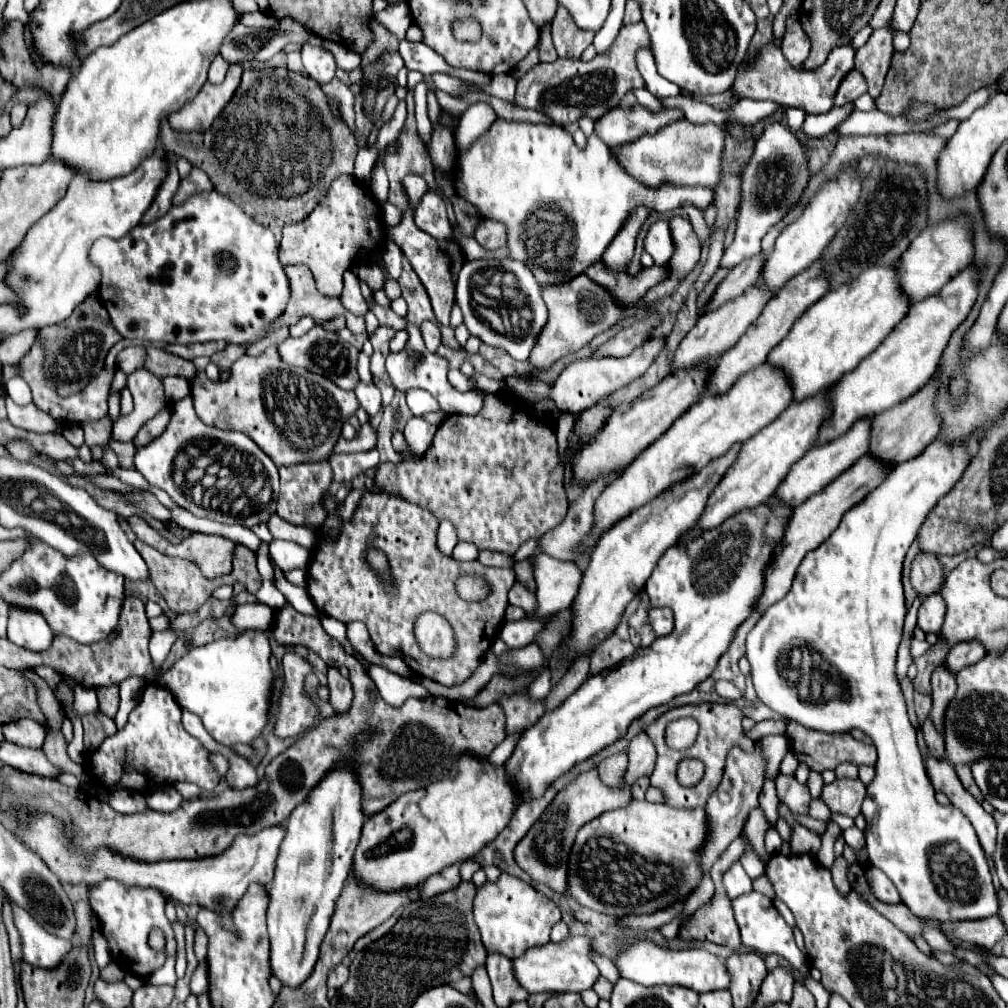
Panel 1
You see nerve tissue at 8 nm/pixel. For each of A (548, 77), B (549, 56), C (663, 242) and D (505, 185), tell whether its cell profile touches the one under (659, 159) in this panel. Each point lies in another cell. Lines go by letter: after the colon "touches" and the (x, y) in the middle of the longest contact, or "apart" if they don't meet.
A: apart
B: apart
C: apart
D: touches (661, 184)

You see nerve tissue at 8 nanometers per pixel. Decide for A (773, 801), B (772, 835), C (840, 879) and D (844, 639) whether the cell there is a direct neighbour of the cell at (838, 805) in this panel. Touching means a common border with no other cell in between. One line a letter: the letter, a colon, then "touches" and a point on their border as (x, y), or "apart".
A: apart
B: apart
C: apart
D: touches (864, 799)

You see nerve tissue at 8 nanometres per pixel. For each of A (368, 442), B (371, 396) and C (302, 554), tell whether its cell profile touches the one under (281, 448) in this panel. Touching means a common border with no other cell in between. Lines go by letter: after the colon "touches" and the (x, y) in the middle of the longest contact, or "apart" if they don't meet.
A: touches (335, 444)
B: touches (356, 397)
C: apart

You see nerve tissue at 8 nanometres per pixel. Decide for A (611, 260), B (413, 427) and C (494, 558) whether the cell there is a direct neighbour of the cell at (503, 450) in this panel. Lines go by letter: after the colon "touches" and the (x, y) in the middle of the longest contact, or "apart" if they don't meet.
A: apart
B: touches (430, 443)
C: touches (497, 550)

